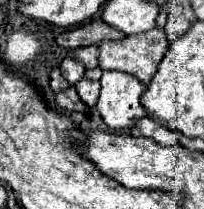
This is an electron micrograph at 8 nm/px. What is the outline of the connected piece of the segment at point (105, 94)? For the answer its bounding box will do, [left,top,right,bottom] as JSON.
[97,71,147,131]

